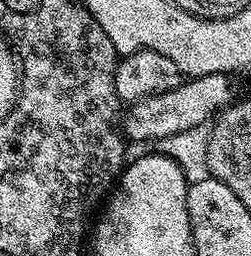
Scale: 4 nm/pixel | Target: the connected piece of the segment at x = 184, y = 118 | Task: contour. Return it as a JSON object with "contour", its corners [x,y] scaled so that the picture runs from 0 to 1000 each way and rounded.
{"contour":[[[908,289],[745,301],[669,359],[637,359],[562,383],[554,398],[514,402],[506,430],[518,434],[506,445],[498,434],[482,449],[478,504],[490,527],[530,559],[526,551],[614,555],[625,539],[693,539],[705,523],[741,523],[753,508],[781,504],[785,492],[817,496],[841,465],[880,445],[936,395],[932,336],[916,320],[928,316]]]}

